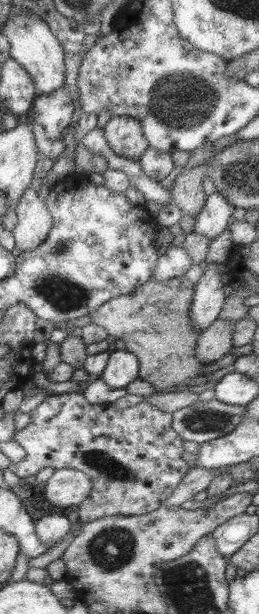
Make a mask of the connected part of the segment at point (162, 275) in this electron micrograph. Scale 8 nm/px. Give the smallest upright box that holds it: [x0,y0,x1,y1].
[150,244,193,281]

